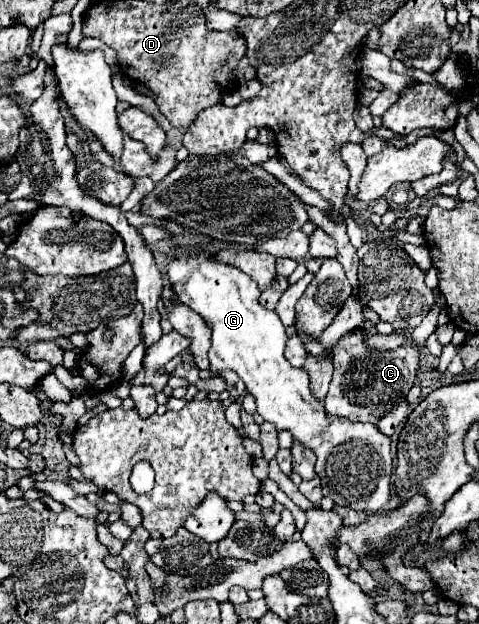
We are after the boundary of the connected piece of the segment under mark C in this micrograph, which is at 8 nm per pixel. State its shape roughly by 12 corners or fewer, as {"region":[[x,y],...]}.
{"region":[[332,349],[326,411],[378,423],[406,399],[420,349]]}

